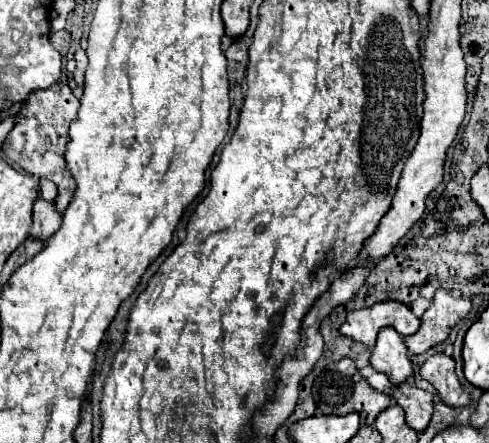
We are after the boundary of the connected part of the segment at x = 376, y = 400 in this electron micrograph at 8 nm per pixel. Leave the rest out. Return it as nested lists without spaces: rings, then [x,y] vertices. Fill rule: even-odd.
[[[344,358],[340,362],[328,364],[324,368],[324,372],[320,372],[320,376],[316,376],[314,386],[312,386],[312,396],[314,396],[318,410],[324,416],[332,416],[332,414],[334,416],[346,416],[350,412],[366,412],[366,424],[368,426],[372,426],[376,416],[390,406],[390,398],[368,386],[368,382],[362,378],[362,374],[358,372],[352,358]]]

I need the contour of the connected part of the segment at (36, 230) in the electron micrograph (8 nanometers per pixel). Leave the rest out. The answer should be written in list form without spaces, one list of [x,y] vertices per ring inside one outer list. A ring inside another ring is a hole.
[[[38,198],[34,202],[34,216],[32,216],[32,228],[30,238],[34,240],[46,240],[60,228],[62,216],[56,212],[52,202],[46,202],[44,198]]]

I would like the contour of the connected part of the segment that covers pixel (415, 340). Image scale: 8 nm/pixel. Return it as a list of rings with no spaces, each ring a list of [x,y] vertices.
[[[436,290],[430,308],[420,318],[420,330],[406,340],[406,346],[412,354],[422,354],[434,344],[440,344],[448,338],[450,330],[462,320],[472,308],[468,298],[454,298],[450,290]]]

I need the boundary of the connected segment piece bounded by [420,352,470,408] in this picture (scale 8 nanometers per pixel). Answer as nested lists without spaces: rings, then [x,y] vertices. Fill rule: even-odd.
[[[438,352],[430,356],[422,366],[420,366],[420,376],[428,380],[448,406],[468,406],[470,404],[470,394],[462,390],[458,376],[454,372],[454,360],[446,356],[444,352]]]

